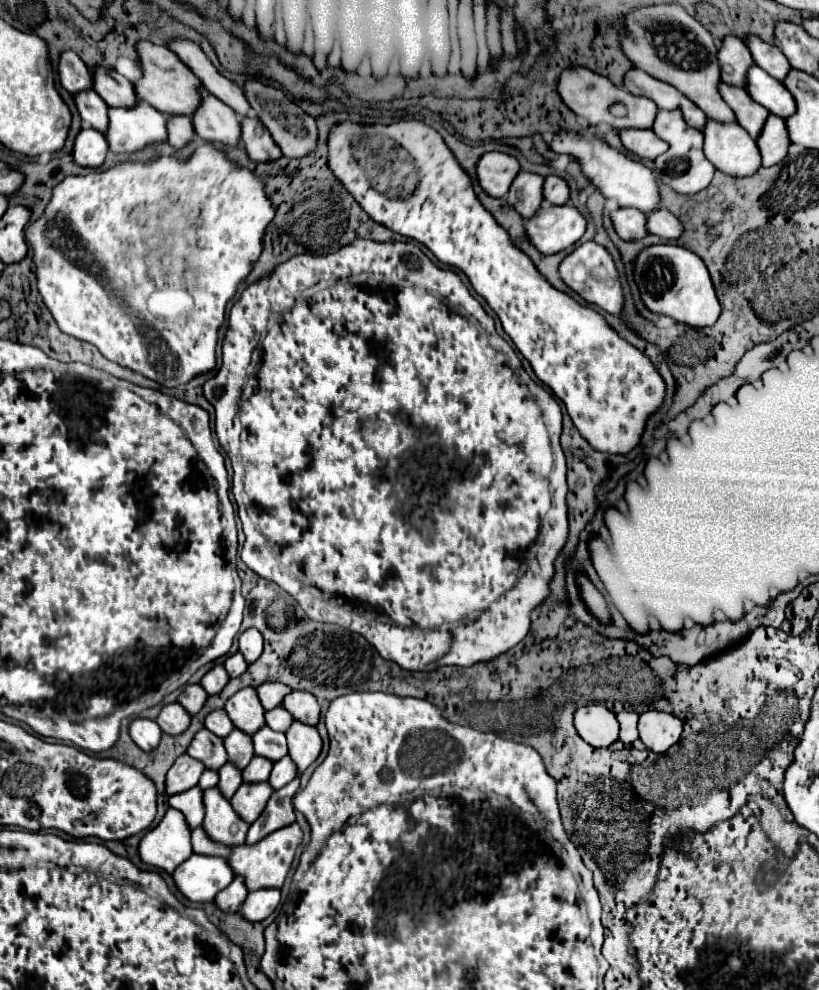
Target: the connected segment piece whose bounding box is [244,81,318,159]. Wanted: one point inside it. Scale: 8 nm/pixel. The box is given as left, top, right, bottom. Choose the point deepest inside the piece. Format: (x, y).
(295, 131)

